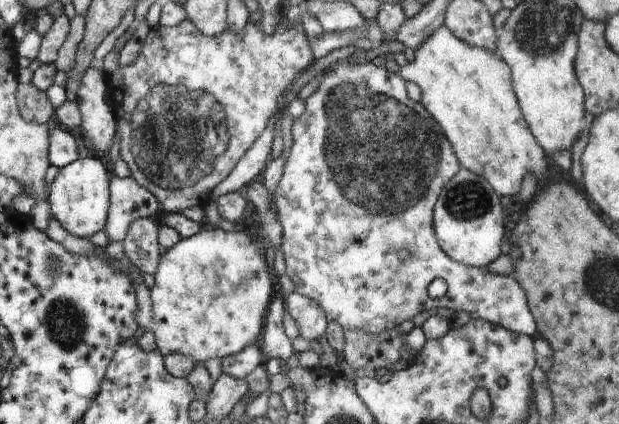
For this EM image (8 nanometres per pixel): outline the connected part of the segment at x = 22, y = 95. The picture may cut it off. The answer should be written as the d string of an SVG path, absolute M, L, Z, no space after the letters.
M32 83L18 84L16 100L20 116L26 122L48 125L54 121L55 108L46 93L38 90Z

